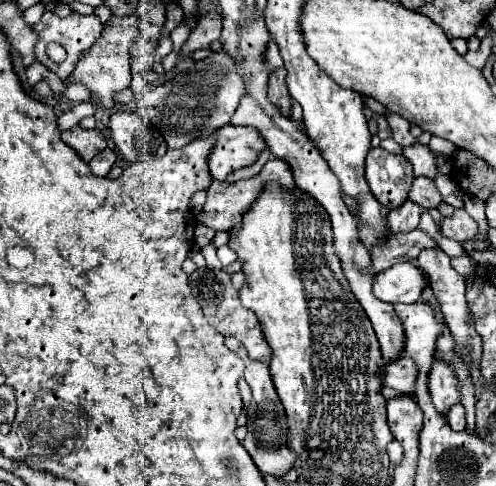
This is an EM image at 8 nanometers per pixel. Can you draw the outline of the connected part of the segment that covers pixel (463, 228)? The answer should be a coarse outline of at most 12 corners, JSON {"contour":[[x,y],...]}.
{"contour":[[464,208],[442,218],[442,236],[456,242],[472,240],[478,224]]}

